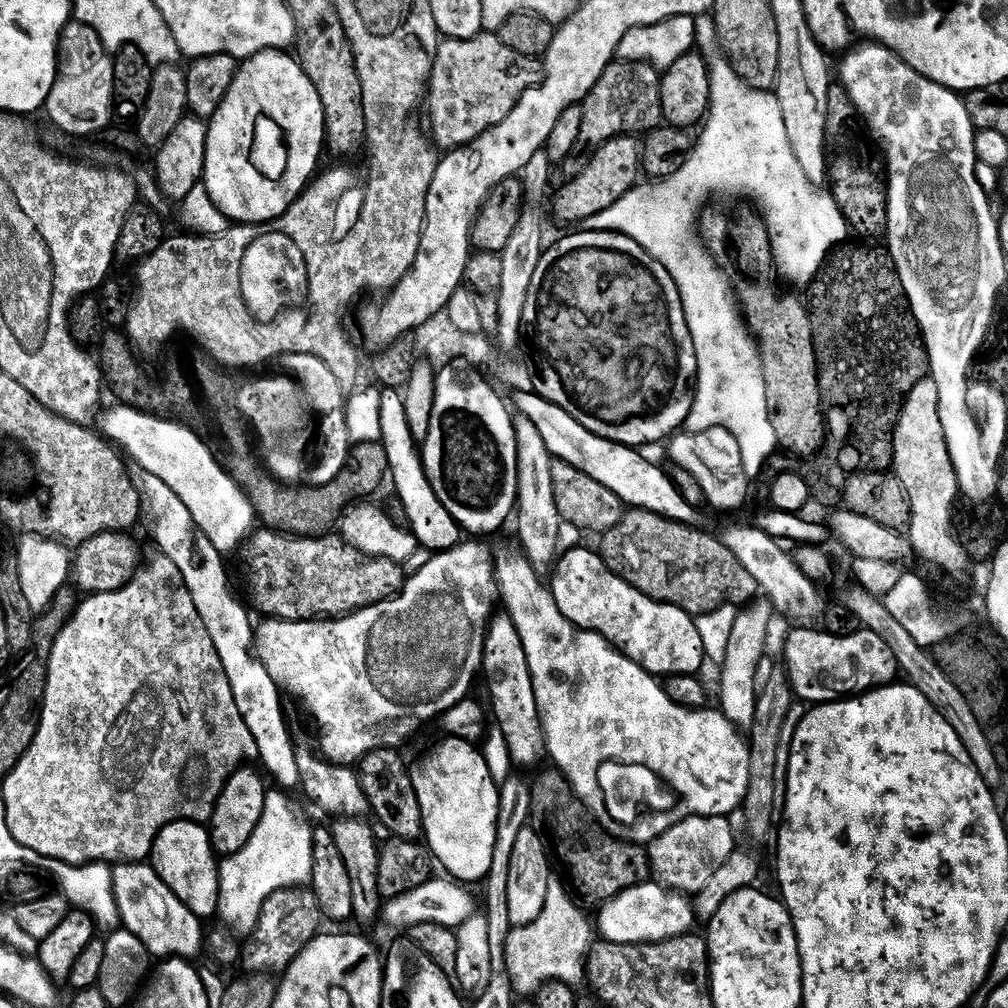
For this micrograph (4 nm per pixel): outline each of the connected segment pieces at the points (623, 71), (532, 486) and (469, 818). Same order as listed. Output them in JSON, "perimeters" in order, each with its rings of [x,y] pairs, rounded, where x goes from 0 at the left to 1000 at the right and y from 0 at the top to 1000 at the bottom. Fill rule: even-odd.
{"perimeters":[[[[608,62],[583,94],[585,98],[593,101],[597,127],[589,127],[589,115],[580,115],[576,125],[576,140],[584,139],[587,145],[594,145],[601,142],[605,136],[619,137],[624,134],[622,131],[642,133],[647,128],[656,126],[659,119],[659,109],[655,105],[656,78],[656,72],[642,63],[632,63],[628,65],[623,62]]],[[[523,415],[511,418],[512,438],[516,443],[515,454],[515,490],[513,492],[512,515],[514,514],[514,532],[521,549],[550,548],[558,532],[560,517],[552,498],[552,479],[550,478],[550,453],[545,448],[534,423]]],[[[446,730],[440,735],[421,756],[417,757],[408,765],[409,775],[411,776],[412,786],[416,790],[416,800],[420,808],[421,826],[424,838],[430,841],[434,852],[444,861],[443,865],[451,874],[458,877],[467,877],[474,873],[479,874],[487,863],[489,857],[489,847],[491,845],[491,837],[493,835],[494,827],[494,813],[496,813],[496,780],[491,776],[490,770],[486,764],[486,760],[481,750],[466,736],[462,735],[458,730]]]]}

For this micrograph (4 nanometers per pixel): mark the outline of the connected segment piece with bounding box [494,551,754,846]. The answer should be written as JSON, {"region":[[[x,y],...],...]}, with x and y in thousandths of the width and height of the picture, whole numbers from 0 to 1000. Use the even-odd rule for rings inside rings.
{"region":[[[493,547],[490,552],[492,561],[492,582],[498,597],[504,601],[503,608],[512,618],[518,641],[522,645],[522,651],[526,657],[526,669],[530,677],[532,695],[534,704],[540,716],[540,740],[543,749],[548,750],[548,754],[553,763],[559,766],[560,771],[567,778],[567,783],[571,785],[571,790],[579,795],[584,807],[604,826],[610,827],[616,834],[628,833],[631,837],[646,838],[649,826],[654,827],[665,823],[668,819],[666,813],[662,813],[659,809],[671,798],[671,790],[675,793],[675,798],[680,803],[680,807],[688,810],[722,810],[729,802],[733,803],[737,799],[738,792],[742,787],[742,781],[746,775],[746,760],[748,757],[748,746],[742,743],[742,738],[737,734],[735,723],[726,718],[718,711],[718,707],[713,704],[688,704],[679,701],[678,698],[671,697],[663,689],[660,680],[652,672],[643,668],[636,659],[631,659],[624,651],[619,650],[614,643],[608,641],[598,631],[591,627],[581,627],[566,619],[560,610],[556,608],[554,597],[548,591],[548,584],[543,578],[540,579],[532,572],[532,567],[528,564],[528,560],[523,551],[515,550],[511,552],[508,548]],[[647,810],[655,810],[651,814],[647,814]]]}

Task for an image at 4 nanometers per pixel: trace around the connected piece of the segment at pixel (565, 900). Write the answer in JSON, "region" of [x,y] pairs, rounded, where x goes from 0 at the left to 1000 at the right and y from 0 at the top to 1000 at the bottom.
{"region":[[[555,870],[546,873],[544,893],[534,911],[520,920],[509,922],[503,933],[503,958],[511,987],[533,987],[545,974],[572,978],[582,971],[580,944],[581,915],[579,907],[565,889]]]}

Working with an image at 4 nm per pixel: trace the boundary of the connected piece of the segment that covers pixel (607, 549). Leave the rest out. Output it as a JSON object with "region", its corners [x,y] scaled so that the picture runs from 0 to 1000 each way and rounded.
{"region":[[[623,506],[611,524],[598,529],[597,551],[604,563],[628,579],[634,587],[640,587],[649,595],[673,601],[679,607],[687,608],[688,612],[707,607],[717,599],[741,600],[752,587],[749,566],[738,562],[717,535],[713,536],[700,527],[697,523],[679,521],[642,506]]]}

